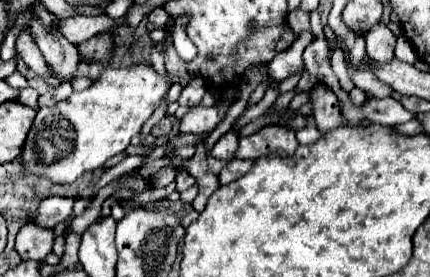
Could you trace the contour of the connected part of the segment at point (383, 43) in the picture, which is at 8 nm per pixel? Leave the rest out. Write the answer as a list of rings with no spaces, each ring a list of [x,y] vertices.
[[[379,22],[379,26],[373,26],[365,36],[367,44],[367,56],[377,60],[377,62],[389,62],[393,58],[393,48],[395,48],[395,36],[393,32]]]

